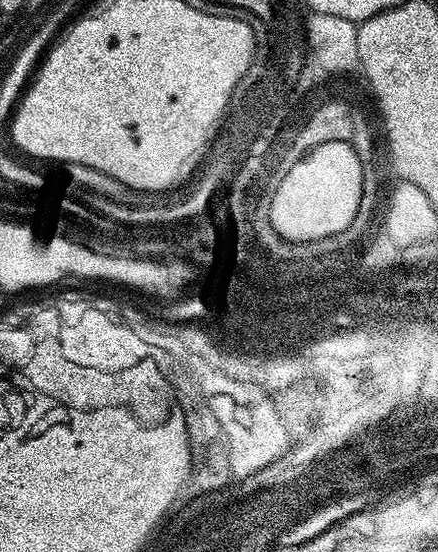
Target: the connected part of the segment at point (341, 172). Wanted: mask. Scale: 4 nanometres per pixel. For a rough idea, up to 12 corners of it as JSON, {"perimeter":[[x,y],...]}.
{"perimeter":[[319,142],[274,199],[292,241],[340,234],[361,195],[351,144]]}

